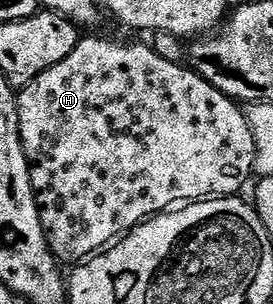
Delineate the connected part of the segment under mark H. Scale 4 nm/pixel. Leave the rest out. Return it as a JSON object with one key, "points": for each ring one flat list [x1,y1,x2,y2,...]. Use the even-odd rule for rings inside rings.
{"points":[[79,38,76,49,72,49,72,53,68,53,68,57,60,61,60,65,52,65,52,69,44,69,44,73,40,73,36,81,32,81,17,92,16,98,20,141,24,145,24,157,28,161,28,169,32,177,32,189,40,213,40,225,44,229,54,258,62,265,67,265,66,263,77,265,91,258,146,220,153,219,155,215,165,213,179,205,215,197,237,196,241,192,238,190,246,182,247,184,251,182,250,175,255,174,256,141,252,137,252,129,246,120,245,110,235,100,220,93,220,89,204,81,204,77,200,77,189,66,181,67,180,64,165,59,160,52,153,51,142,43,117,43,114,39]]}

